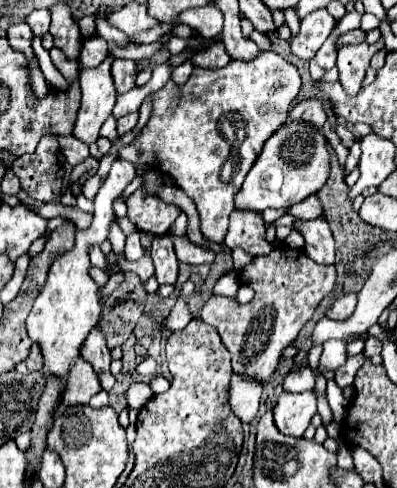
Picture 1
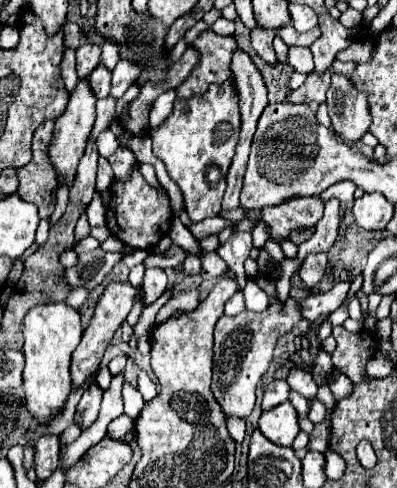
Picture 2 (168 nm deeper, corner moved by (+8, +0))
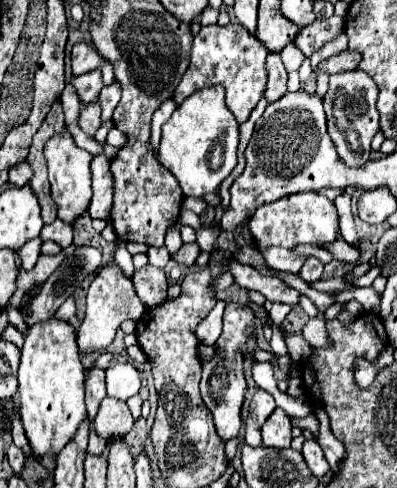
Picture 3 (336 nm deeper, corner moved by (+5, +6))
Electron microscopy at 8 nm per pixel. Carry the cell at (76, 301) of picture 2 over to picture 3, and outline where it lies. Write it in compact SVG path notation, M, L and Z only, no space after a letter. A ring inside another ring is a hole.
M69 296L63 304L61 304L61 308L55 312L55 316L57 318L61 318L61 320L71 320L73 316L75 316L75 298L73 296Z

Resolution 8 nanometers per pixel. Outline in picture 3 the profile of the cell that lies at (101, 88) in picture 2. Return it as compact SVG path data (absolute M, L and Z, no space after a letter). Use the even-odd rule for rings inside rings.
M91 70L87 74L75 76L71 80L71 84L77 88L77 94L81 98L83 104L91 104L97 100L101 88L103 88L103 80L101 80L101 70Z

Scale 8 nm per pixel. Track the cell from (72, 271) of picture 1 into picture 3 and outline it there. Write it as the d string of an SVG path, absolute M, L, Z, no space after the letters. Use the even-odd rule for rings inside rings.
M51 316L47 322L37 322L29 328L21 348L19 366L19 414L33 454L41 460L47 452L59 454L73 438L81 420L85 420L85 368L79 358L75 328Z

